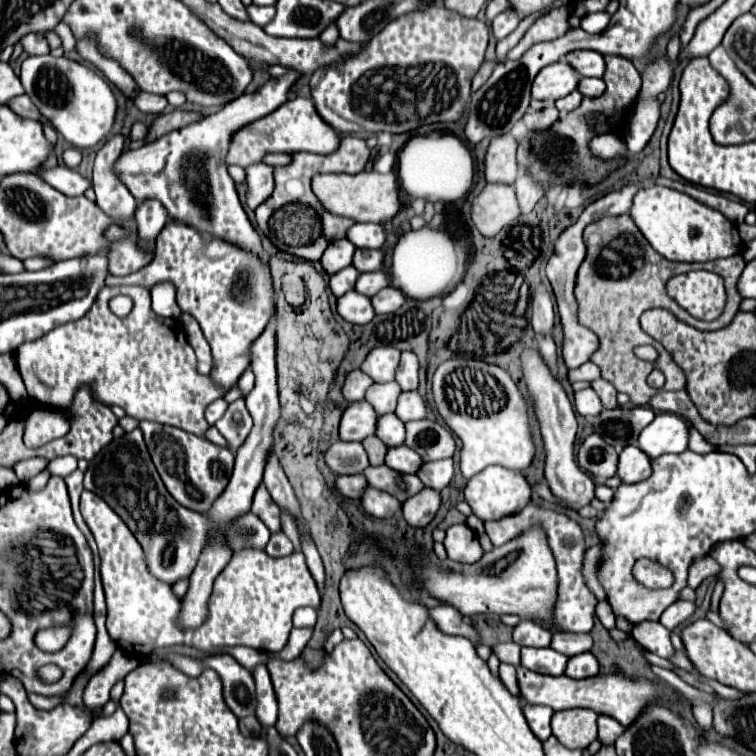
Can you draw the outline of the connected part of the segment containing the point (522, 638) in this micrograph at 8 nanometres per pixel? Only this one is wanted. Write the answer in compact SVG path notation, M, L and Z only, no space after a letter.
M524 619L514 627L514 641L518 645L528 645L528 647L548 647L552 641L552 633L546 627L530 619Z

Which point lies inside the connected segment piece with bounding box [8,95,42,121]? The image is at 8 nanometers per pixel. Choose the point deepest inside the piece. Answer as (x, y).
(22, 106)

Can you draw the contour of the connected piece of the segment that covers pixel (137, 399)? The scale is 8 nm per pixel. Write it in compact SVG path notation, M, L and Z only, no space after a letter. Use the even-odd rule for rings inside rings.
M106 287L94 301L94 309L86 317L52 329L46 337L36 341L26 341L16 349L16 363L24 379L26 391L32 399L48 407L66 407L78 385L88 383L94 389L98 401L106 405L120 405L126 413L138 421L150 419L164 425L180 427L194 435L204 435L208 431L208 421L204 419L204 409L208 403L226 395L226 391L208 375L200 375L196 369L194 349L188 345L184 329L176 319L162 319L150 307L150 291L142 287ZM114 295L128 295L134 301L134 307L128 317L120 319L108 309L108 301Z

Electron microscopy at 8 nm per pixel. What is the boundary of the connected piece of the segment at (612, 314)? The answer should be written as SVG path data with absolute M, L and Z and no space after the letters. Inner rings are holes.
M616 215L616 217L602 217L600 221L590 223L584 229L584 245L586 245L586 259L578 269L578 279L576 279L576 299L578 299L578 319L582 325L592 329L598 339L600 339L600 349L594 353L594 363L602 369L602 377L610 381L620 393L628 393L634 405L648 405L650 399L658 393L664 391L680 391L686 389L686 373L678 367L678 363L672 359L672 355L662 349L662 345L656 339L650 339L648 333L642 331L640 327L640 315L644 309L654 309L654 307L664 307L678 315L684 323L696 327L696 329L722 329L732 323L734 315L740 311L742 295L738 293L738 279L746 267L744 257L738 253L734 257L718 259L718 261L708 261L708 263L674 263L662 257L660 253L650 247L642 231L636 227L630 215ZM694 269L706 269L716 275L720 275L726 281L726 293L728 293L728 303L718 321L700 321L692 317L688 311L684 311L680 305L676 305L674 299L666 293L666 283L678 275L678 273L688 273ZM638 345L652 345L658 349L658 361L648 363L642 361L634 355L634 347ZM658 367L666 383L662 389L654 389L646 383L646 377L650 371Z

